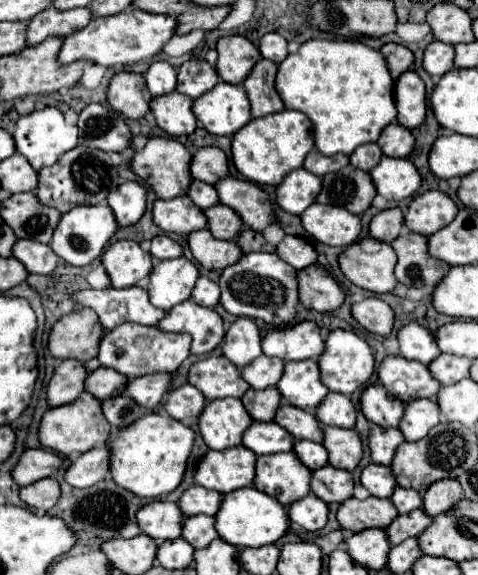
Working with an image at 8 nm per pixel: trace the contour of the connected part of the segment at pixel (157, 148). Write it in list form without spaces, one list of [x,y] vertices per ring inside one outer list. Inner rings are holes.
[[[148,138],[148,144],[140,150],[134,152],[132,160],[130,160],[130,170],[142,180],[146,182],[154,194],[158,198],[176,198],[188,192],[188,186],[192,182],[190,178],[190,158],[192,154],[178,142],[172,138]]]

